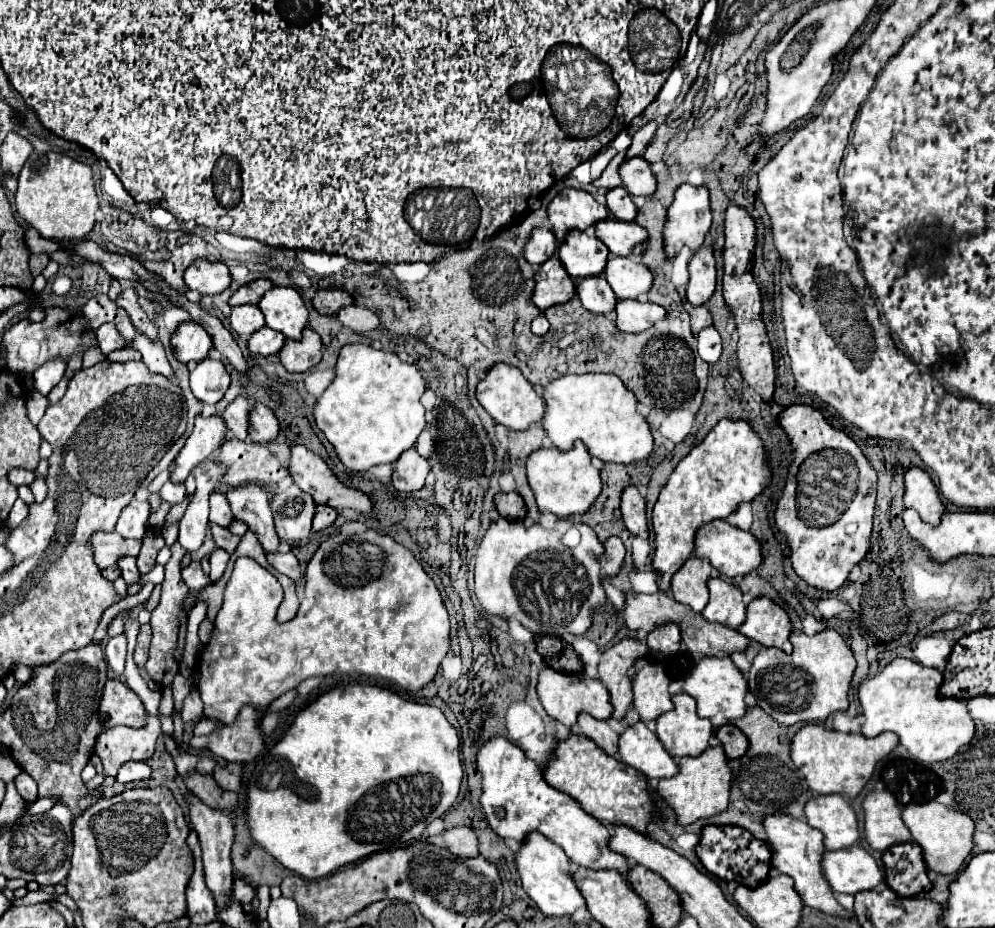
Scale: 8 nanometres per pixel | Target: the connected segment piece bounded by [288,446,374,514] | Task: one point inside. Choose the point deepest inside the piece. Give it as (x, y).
(310, 472)

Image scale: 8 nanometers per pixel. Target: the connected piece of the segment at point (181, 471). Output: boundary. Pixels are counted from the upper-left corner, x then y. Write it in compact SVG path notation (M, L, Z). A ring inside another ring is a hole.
M198 414L194 430L176 458L176 468L172 470L172 482L184 482L190 470L196 468L214 450L218 450L222 442L226 442L226 438L228 438L228 428L220 414L208 418Z

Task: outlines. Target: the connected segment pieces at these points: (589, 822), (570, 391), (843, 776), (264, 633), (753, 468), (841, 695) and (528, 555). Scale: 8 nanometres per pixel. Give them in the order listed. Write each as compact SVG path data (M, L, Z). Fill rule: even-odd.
M492 738L480 748L476 764L482 772L482 810L490 828L500 838L512 838L522 844L528 834L540 832L550 842L558 844L576 866L588 870L616 870L620 874L628 872L626 858L608 846L612 836L610 828L580 810L572 798L554 790L544 778L544 768L526 758L516 744L506 738ZM498 806L506 810L506 818L502 820L494 816L494 808Z
M566 374L550 386L546 386L546 416L544 416L544 428L548 432L548 438L556 444L558 450L572 450L576 440L582 440L592 456L600 458L602 462L616 462L616 464L632 464L646 460L654 452L654 438L650 432L650 426L646 418L638 412L638 400L636 394L620 382L614 374L584 374L584 376L572 376Z
M806 724L802 726L796 736L792 738L792 762L802 770L808 786L818 794L842 794L846 798L856 798L866 782L872 778L876 764L888 756L898 746L898 736L894 732L884 732L876 738L866 738L864 734L842 734L830 728L824 728L820 724Z
M370 530L352 536L338 534L322 542L306 566L304 598L298 616L288 624L278 624L274 620L278 606L280 582L258 562L238 558L224 592L224 604L216 616L214 638L204 648L200 660L198 692L204 702L206 718L234 724L246 704L262 716L276 698L306 678L336 672L386 678L408 692L416 692L436 676L442 658L450 650L448 610L434 580L424 572L410 550L396 544L390 536L378 536Z
M722 418L706 438L690 450L674 468L668 484L662 488L652 512L656 534L656 552L652 566L660 572L658 586L670 588L672 574L694 554L696 532L714 520L726 520L744 502L752 502L772 482L772 468L762 438L750 422Z
M824 630L814 636L792 634L792 654L778 648L764 648L754 658L748 674L748 688L756 696L758 706L780 724L824 722L834 712L848 708L850 680L856 670L856 658L844 638L834 630Z
M494 520L476 552L474 592L480 606L502 620L518 620L538 636L582 636L592 626L592 614L606 604L606 592L600 566L604 546L590 526L580 524L580 534L580 544L568 548L550 528L522 520Z

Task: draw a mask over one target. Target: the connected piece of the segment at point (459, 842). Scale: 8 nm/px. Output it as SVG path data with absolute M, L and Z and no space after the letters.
M456 826L452 830L444 830L438 836L430 836L428 842L436 844L438 848L446 848L452 854L462 856L462 858L474 858L480 854L476 834L472 828L466 828L466 826Z

